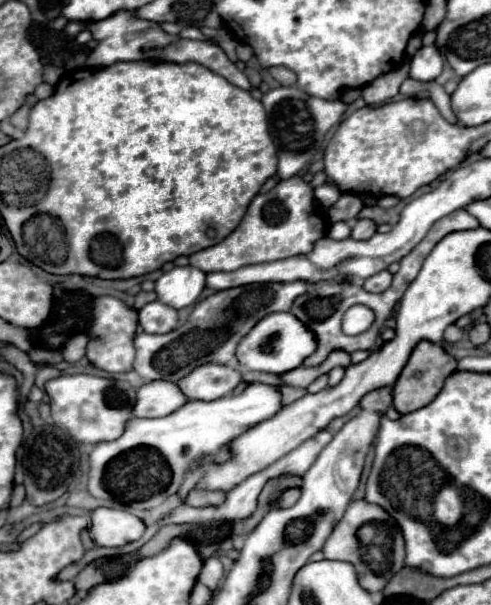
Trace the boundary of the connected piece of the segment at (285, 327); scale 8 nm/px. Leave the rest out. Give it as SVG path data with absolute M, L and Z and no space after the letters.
M270 313L262 317L262 321L258 321L254 329L246 333L246 337L242 337L236 349L236 359L250 371L284 375L286 371L300 367L302 361L310 357L316 347L318 341L314 341L314 333L310 333L310 329L306 329L306 325L298 321L298 317L294 317L292 313Z

